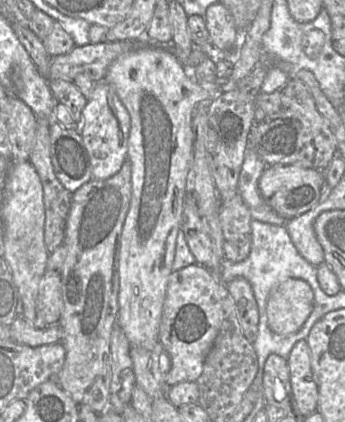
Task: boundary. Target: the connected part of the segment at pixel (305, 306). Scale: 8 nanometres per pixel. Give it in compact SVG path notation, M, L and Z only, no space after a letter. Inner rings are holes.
M287 279L271 290L266 303L267 325L279 335L296 333L309 317L314 293L307 282Z

